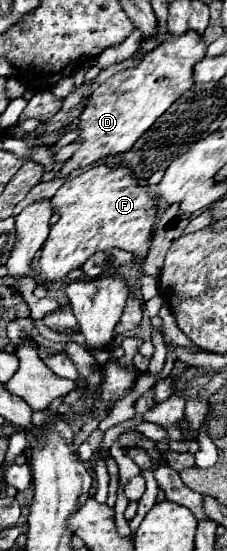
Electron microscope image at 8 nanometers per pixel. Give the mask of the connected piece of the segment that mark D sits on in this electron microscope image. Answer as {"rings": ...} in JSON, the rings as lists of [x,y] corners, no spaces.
{"rings":[[[184,33],[180,37],[168,37],[156,49],[152,49],[138,67],[126,69],[110,77],[100,89],[88,99],[80,125],[78,141],[80,147],[74,155],[62,165],[58,179],[68,179],[76,169],[84,169],[100,161],[102,157],[114,157],[126,153],[150,127],[152,123],[184,93],[194,85],[192,69],[198,61],[204,59],[206,45],[204,37],[198,33]]]}

